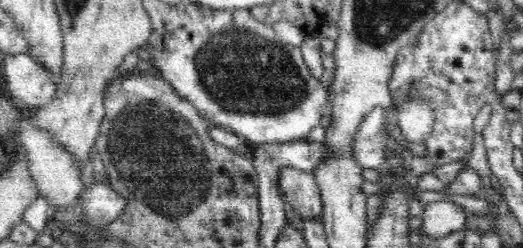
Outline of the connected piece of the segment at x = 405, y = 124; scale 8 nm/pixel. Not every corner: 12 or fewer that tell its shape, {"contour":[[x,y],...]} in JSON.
{"contour":[[420,99],[398,104],[397,124],[410,142],[432,132],[432,107]]}

